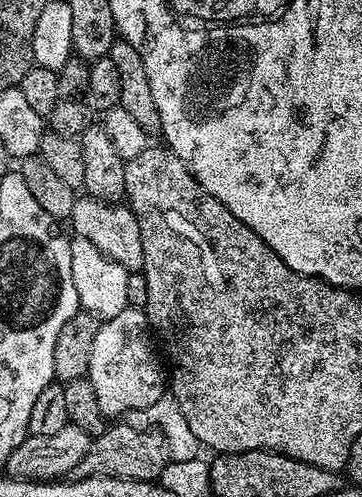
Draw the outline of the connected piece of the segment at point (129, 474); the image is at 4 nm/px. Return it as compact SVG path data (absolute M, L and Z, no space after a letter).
M112 423L104 428L89 444L86 455L82 455L78 465L71 471L74 481L84 481L87 477L117 477L129 481L151 481L159 478L160 472L170 460L163 435L155 428L135 429L127 423Z

